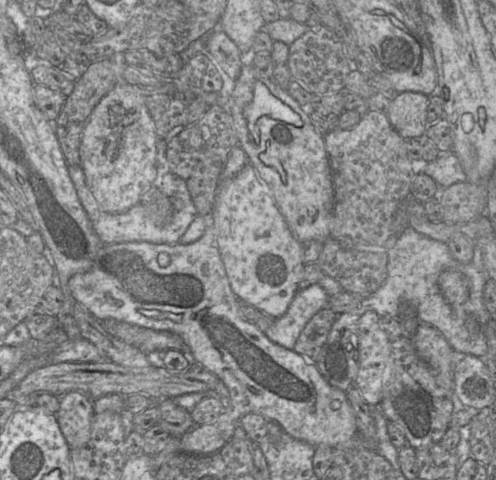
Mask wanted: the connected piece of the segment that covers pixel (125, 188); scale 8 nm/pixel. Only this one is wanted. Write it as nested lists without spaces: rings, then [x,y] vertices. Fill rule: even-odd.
[[[115,85],[95,106],[82,133],[80,166],[101,209],[119,214],[138,204],[157,177],[155,123],[144,103],[140,86]]]

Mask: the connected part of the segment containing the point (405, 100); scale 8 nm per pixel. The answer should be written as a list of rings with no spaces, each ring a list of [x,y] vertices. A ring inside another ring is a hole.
[[[414,91],[400,92],[391,100],[387,112],[391,126],[404,139],[419,139],[428,127],[429,96]]]

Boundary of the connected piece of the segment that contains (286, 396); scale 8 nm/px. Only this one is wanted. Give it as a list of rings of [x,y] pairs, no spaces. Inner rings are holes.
[[[212,215],[207,218],[204,234],[190,244],[156,244],[145,241],[105,243],[92,266],[85,272],[73,275],[68,286],[75,300],[99,320],[115,319],[181,336],[194,361],[227,387],[230,394],[228,407],[214,423],[193,426],[184,433],[179,439],[181,453],[210,455],[219,451],[232,438],[240,426],[241,418],[248,413],[259,414],[267,421],[277,423],[291,437],[314,447],[364,447],[346,391],[331,386],[319,372],[316,363],[273,343],[253,323],[244,319],[238,307],[239,298],[231,289],[219,253]]]

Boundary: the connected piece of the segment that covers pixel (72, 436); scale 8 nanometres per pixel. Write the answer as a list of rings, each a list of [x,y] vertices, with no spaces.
[[[71,391],[60,397],[60,408],[55,417],[70,449],[79,448],[89,440],[94,415],[93,401],[83,394]]]

